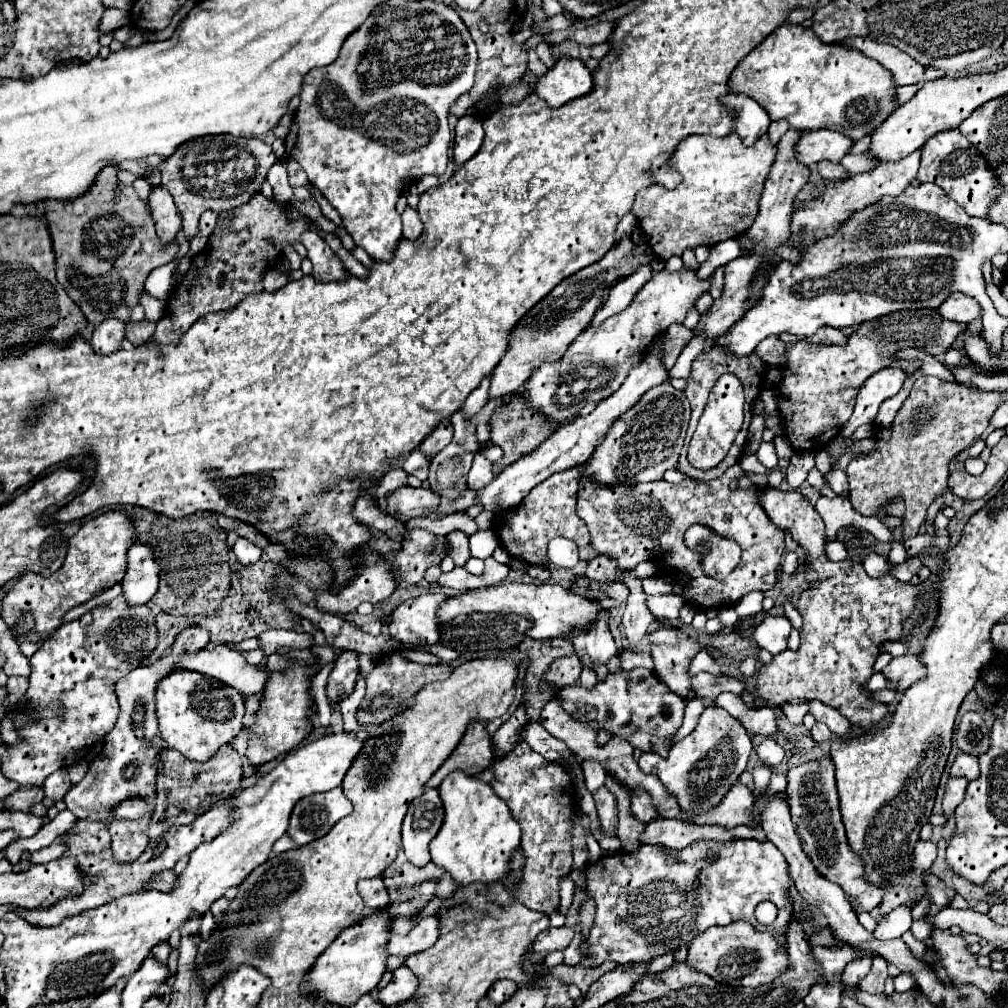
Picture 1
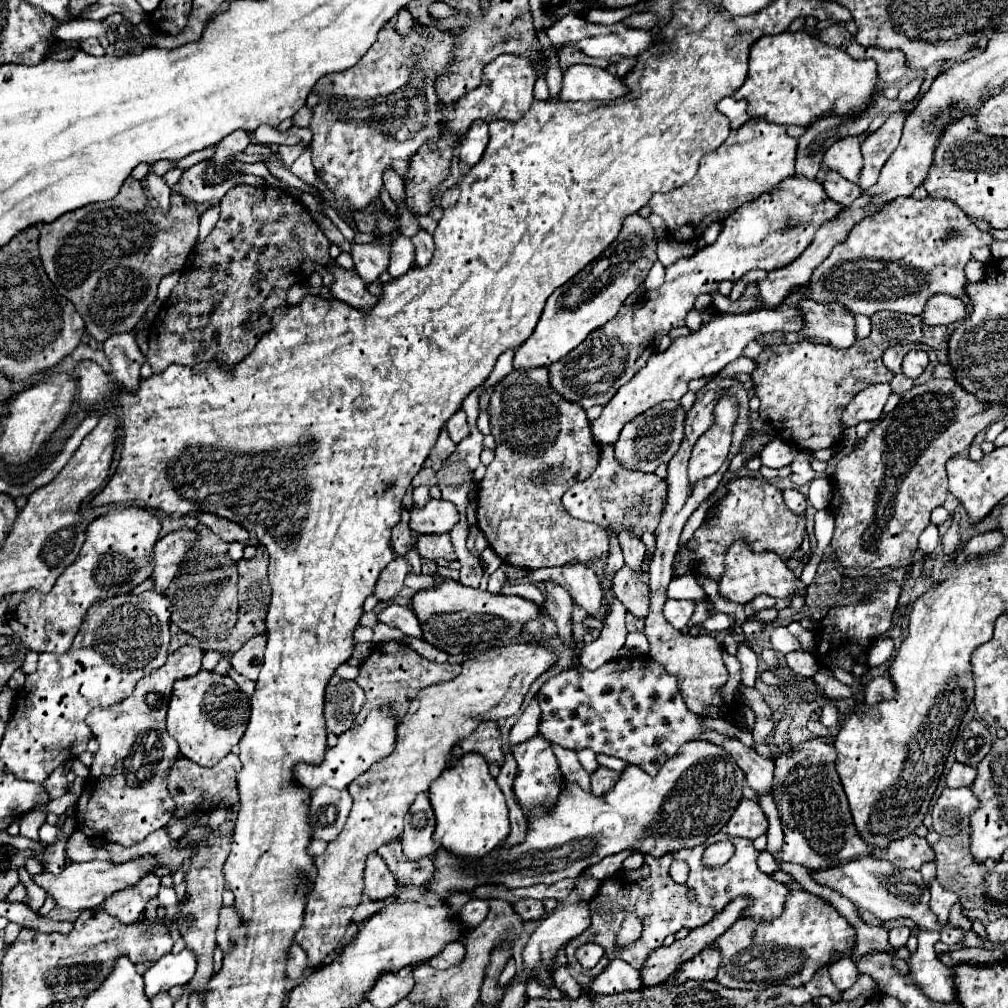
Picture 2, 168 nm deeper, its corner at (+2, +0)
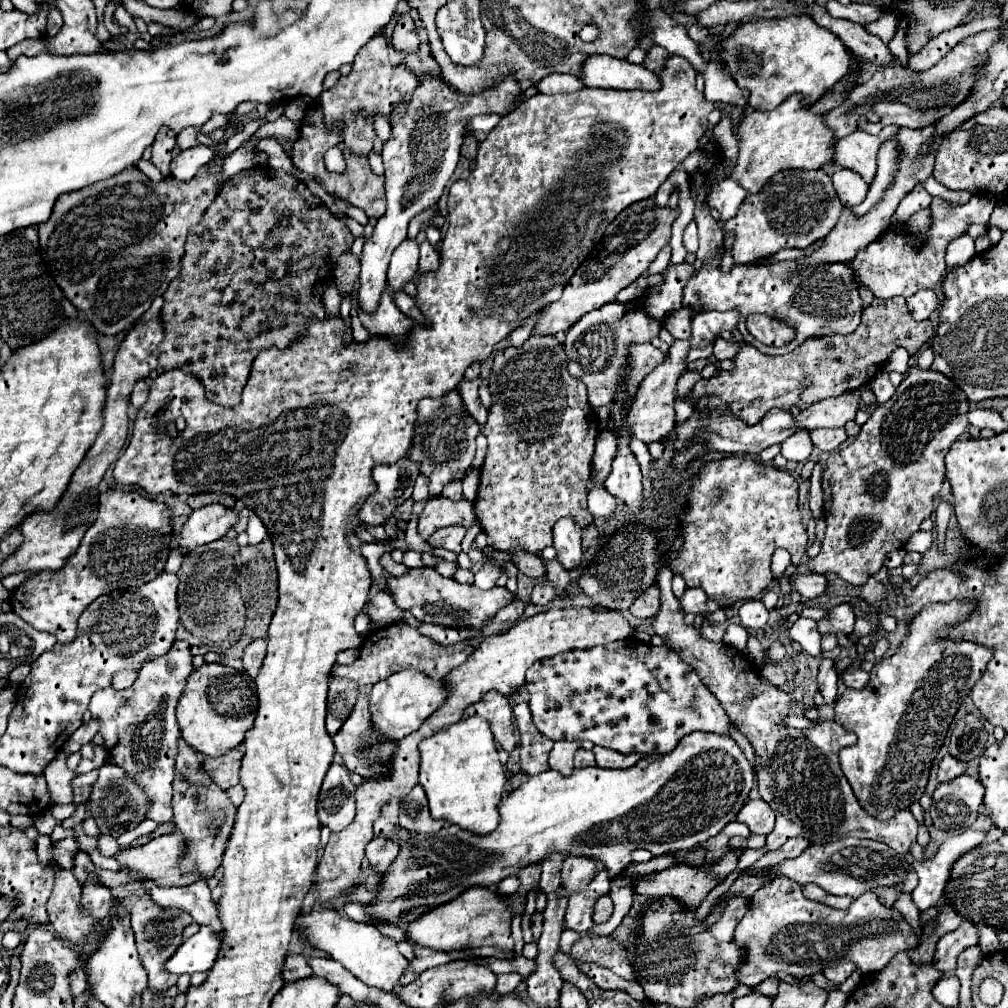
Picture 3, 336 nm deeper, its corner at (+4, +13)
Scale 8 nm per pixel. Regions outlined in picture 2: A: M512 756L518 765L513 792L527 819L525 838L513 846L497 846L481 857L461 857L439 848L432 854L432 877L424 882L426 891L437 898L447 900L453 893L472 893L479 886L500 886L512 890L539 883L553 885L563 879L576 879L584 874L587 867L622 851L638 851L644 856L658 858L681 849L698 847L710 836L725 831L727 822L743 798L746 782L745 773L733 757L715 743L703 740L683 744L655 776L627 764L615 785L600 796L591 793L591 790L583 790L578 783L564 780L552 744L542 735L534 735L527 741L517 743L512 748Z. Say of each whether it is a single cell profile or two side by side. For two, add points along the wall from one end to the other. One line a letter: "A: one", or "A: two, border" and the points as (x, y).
A: two, border (564, 780), (554, 803), (532, 807), (525, 813)

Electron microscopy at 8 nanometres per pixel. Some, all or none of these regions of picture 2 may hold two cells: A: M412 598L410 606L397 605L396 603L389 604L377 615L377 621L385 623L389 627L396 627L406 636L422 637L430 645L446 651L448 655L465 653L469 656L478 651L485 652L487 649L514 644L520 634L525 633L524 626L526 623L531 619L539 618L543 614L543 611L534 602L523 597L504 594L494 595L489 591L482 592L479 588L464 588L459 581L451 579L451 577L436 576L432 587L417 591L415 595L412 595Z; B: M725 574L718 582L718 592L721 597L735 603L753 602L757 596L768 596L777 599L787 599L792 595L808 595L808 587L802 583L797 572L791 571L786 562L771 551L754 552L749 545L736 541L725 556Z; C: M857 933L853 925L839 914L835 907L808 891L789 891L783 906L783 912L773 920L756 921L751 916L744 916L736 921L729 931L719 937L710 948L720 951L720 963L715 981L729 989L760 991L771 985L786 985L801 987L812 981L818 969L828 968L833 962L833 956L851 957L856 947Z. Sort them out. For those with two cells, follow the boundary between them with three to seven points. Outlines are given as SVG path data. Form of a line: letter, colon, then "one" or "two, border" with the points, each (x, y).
A: two, border (410, 605), (418, 621), (422, 636)
B: one
C: one

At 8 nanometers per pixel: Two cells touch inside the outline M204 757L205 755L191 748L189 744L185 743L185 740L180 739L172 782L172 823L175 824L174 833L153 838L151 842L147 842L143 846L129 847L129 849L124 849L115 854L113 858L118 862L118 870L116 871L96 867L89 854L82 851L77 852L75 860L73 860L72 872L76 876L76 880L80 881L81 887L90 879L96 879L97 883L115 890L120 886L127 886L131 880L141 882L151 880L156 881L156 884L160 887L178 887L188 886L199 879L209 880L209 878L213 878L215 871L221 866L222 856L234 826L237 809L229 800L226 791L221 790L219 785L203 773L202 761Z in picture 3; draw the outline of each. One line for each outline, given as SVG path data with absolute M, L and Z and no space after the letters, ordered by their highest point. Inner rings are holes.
M180 739L172 782L172 823L175 824L174 832L178 832L185 839L183 853L178 860L180 872L195 872L200 875L200 879L209 880L221 866L237 809L229 800L226 791L221 790L219 785L203 773L204 757L205 755Z
M178 832L159 836L153 838L151 842L143 844L143 846L129 847L113 856L114 860L118 862L118 870L106 870L105 868L96 867L89 854L79 851L75 854L73 860L73 874L76 880L80 881L81 887L85 885L86 881L96 879L96 882L105 885L111 890L119 888L120 886L127 886L131 880L144 882L144 880L156 881L160 887L178 887L188 886L200 879L200 875L195 872L181 873L178 867L178 860L183 853L182 848L185 846L185 839Z

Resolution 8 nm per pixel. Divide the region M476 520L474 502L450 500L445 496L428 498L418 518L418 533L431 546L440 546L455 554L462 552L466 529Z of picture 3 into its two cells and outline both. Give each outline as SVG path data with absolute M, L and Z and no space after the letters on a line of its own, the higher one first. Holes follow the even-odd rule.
M445 496L428 498L418 518L418 533L424 541L435 531L448 526L469 528L476 520L474 502L470 500L450 500Z
M448 526L446 528L441 528L434 532L429 539L425 541L426 543L431 544L431 546L440 546L450 550L455 554L462 552L461 543L463 536L465 536L466 528L462 526Z

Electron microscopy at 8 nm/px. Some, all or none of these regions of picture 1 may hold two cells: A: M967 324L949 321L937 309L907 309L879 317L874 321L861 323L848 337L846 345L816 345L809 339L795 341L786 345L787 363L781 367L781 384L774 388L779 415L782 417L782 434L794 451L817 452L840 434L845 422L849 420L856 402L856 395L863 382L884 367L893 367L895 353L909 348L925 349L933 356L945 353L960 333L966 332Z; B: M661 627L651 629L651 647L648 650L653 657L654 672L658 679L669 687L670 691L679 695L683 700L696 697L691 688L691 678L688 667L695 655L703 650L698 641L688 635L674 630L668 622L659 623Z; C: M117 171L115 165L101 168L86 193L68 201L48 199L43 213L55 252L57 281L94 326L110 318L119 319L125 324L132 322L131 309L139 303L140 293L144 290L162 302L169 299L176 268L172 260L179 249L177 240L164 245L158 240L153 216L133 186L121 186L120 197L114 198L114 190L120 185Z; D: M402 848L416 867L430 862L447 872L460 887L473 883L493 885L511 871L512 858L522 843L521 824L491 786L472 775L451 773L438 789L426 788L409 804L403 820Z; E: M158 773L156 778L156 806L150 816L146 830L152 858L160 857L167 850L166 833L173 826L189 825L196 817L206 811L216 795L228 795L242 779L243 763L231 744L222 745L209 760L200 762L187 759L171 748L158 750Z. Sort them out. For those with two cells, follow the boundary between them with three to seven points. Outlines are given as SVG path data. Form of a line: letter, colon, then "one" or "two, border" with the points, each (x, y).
A: one
B: one
C: two, border (171, 262), (169, 261), (156, 267), (144, 280), (144, 289)
D: two, border (438, 789), (444, 808), (444, 817), (437, 833), (429, 844), (431, 861)
E: one

